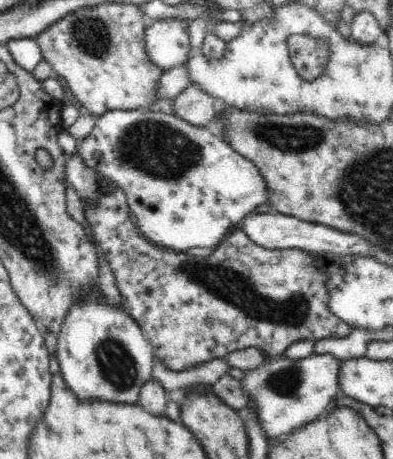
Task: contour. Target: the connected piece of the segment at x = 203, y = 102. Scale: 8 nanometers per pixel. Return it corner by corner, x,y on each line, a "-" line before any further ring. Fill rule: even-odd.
197,85
187,86
174,99
173,115
191,125
210,127
218,102

